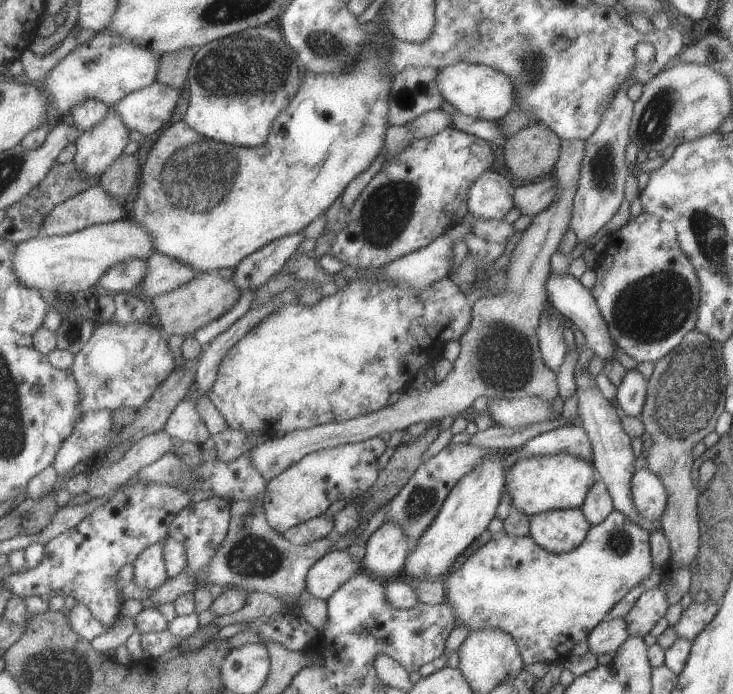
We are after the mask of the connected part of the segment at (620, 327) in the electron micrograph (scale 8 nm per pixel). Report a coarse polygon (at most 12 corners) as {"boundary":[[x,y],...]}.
{"boundary":[[631,217],[591,296],[615,348],[655,363],[694,328],[698,280],[671,223]]}

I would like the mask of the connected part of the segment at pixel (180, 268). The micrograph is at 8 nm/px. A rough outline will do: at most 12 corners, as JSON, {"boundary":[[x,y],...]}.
{"boundary":[[155,251],[143,286],[149,300],[181,288],[198,272]]}

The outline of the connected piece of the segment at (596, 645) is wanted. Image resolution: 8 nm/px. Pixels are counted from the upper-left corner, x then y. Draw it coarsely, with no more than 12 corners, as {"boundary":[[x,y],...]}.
{"boundary":[[625,621],[596,624],[587,648],[596,657],[614,653],[627,638]]}

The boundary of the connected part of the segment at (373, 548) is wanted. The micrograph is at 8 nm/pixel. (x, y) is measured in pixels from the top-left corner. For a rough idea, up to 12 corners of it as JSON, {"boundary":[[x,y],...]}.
{"boundary":[[395,521],[370,536],[365,572],[402,577],[410,538]]}

